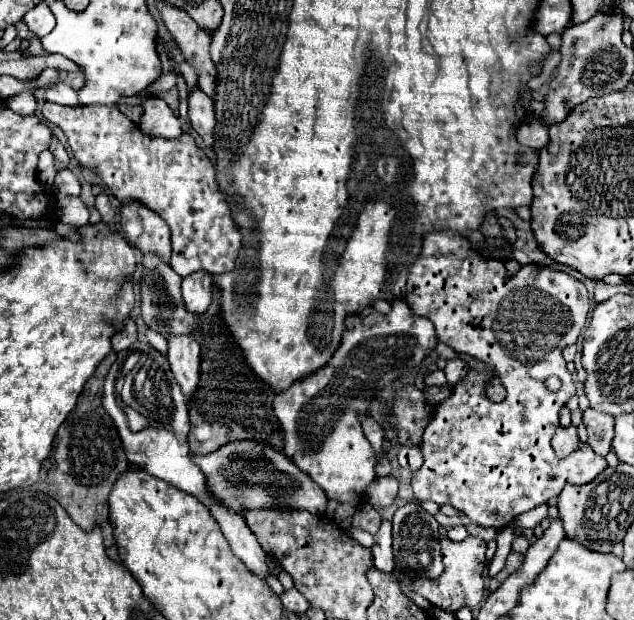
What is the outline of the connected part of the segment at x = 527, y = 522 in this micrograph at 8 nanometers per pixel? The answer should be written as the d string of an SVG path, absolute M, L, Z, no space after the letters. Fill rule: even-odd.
M542 504L542 506L534 508L534 510L530 510L530 512L526 512L526 514L520 514L518 518L514 518L514 522L510 522L508 528L518 526L518 528L522 528L522 530L526 530L526 528L532 530L532 528L536 528L546 516L548 516L548 506Z

